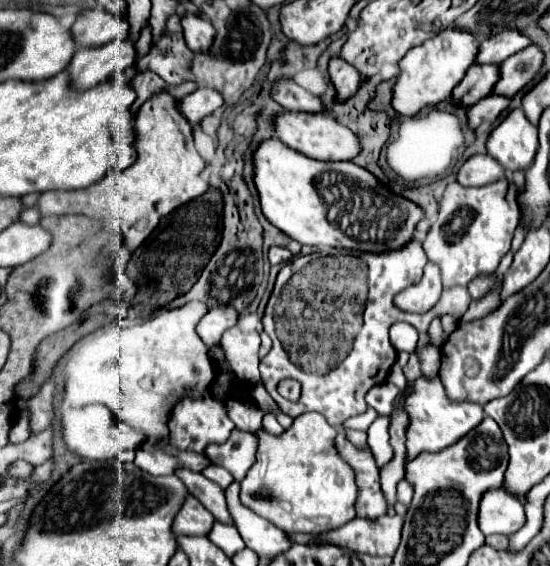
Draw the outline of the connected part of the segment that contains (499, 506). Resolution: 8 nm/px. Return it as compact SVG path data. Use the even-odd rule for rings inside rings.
M493 489L485 491L485 495L481 497L477 523L483 535L493 535L493 533L511 535L523 527L525 511L521 503L505 489Z

